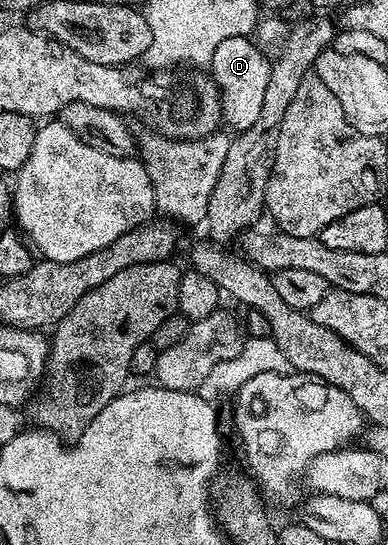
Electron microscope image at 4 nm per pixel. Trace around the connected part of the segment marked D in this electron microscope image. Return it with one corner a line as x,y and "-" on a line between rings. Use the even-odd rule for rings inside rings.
235,35
222,41
212,55
209,73
221,91
222,121
229,124
232,131
250,129
259,118
272,68
270,59
262,52
264,51
249,36

